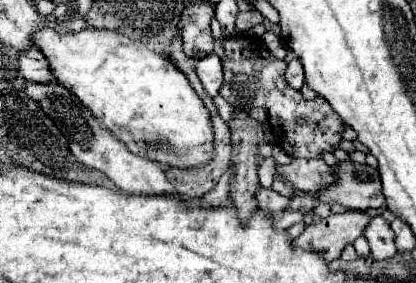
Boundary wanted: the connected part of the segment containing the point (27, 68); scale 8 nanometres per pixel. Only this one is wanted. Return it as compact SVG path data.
M30 49L20 53L20 75L24 75L32 83L56 83L54 73L48 67L48 61L40 49Z

